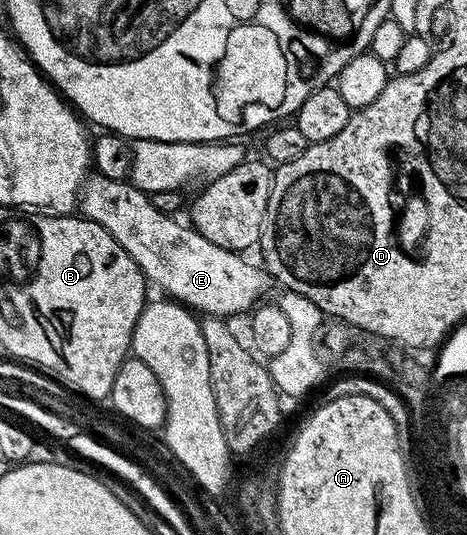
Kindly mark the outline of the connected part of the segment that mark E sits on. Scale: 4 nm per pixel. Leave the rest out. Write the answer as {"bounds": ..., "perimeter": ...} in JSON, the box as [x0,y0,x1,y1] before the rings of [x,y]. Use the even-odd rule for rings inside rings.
{"bounds":[78,173,274,317],"perimeter":[[[99,173],[85,175],[80,185],[78,211],[83,218],[102,225],[130,253],[149,284],[157,283],[168,294],[165,296],[193,312],[208,317],[248,313],[274,287],[272,276],[263,266],[255,267],[243,254],[206,241],[191,225],[183,227],[178,220],[171,219],[167,210],[155,206],[149,192],[139,191],[131,181],[111,179]]]}

